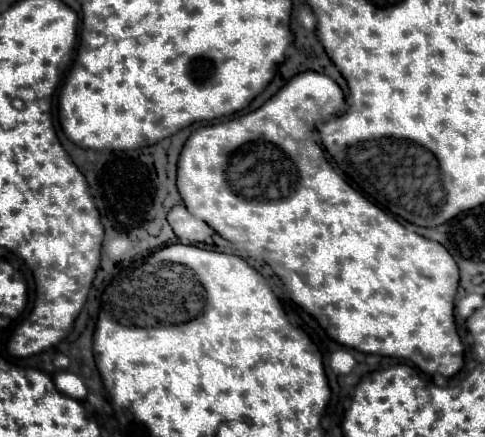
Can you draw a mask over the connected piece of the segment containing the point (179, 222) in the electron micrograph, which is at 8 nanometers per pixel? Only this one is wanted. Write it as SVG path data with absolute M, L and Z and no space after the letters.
M176 205L168 211L168 223L180 241L188 243L206 243L214 231L200 219L192 217L184 205Z

